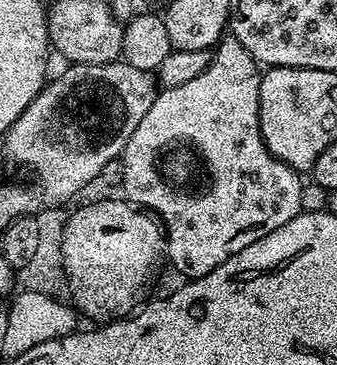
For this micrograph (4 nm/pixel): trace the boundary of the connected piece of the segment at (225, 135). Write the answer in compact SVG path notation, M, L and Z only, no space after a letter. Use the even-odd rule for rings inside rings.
M227 36L218 43L209 68L199 76L193 76L177 88L160 89L149 112L141 116L141 124L133 128L129 144L125 144L121 155L123 162L123 190L126 201L148 211L161 219L165 231L165 258L175 265L184 279L204 278L213 268L225 264L229 256L237 256L241 248L257 244L269 232L277 232L281 224L289 224L293 216L302 211L302 190L305 185L300 171L294 170L280 158L274 158L261 136L259 123L259 80L261 67L258 62L241 48L236 38ZM174 142L192 142L197 153L203 157L203 166L207 169L207 187L196 194L186 194L183 190L174 190L163 179L159 171L159 153Z

